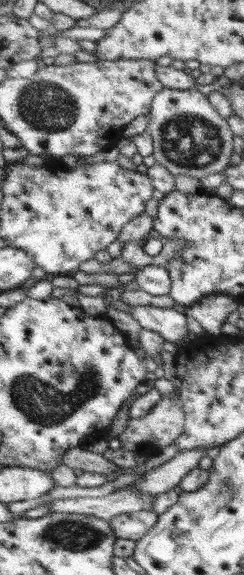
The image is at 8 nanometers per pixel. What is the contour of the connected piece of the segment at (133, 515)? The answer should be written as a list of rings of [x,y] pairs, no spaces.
[[[137,510],[110,518],[109,524],[114,529],[115,536],[138,541],[154,527],[157,519],[158,515],[153,510]]]

